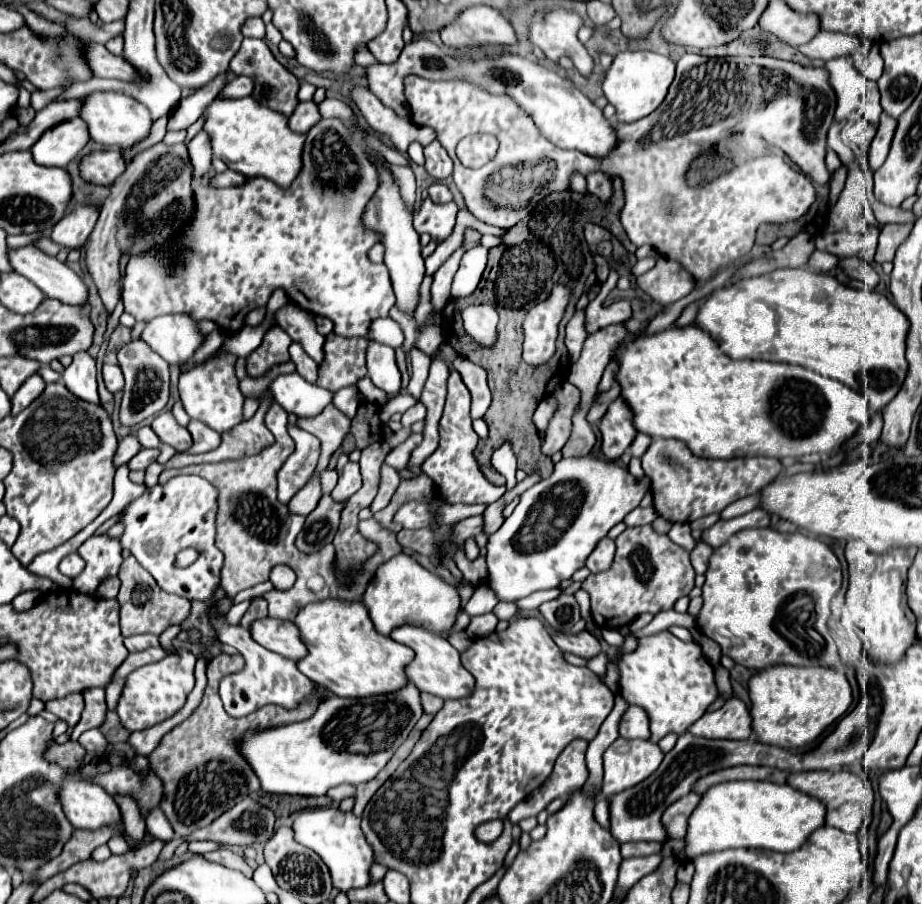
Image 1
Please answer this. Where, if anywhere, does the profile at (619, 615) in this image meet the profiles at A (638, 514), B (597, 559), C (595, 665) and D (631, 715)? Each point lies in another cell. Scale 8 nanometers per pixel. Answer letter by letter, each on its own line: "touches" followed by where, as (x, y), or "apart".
A: touches (639, 525)
B: touches (612, 560)
C: apart
D: apart

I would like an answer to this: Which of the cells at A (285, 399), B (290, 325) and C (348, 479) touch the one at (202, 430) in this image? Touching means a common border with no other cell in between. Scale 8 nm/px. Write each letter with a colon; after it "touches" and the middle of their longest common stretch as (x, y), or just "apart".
A: apart
B: apart
C: apart

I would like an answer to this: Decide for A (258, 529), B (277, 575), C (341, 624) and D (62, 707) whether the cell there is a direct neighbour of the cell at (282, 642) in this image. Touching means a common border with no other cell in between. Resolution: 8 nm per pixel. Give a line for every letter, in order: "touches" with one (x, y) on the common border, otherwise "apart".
A: touches (280, 619)
B: apart
C: touches (301, 641)
D: apart

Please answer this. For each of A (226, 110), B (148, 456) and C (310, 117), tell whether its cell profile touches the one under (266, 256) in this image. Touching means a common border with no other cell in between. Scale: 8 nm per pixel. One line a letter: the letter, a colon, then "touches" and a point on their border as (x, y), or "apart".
A: touches (296, 176)
B: apart
C: touches (313, 125)

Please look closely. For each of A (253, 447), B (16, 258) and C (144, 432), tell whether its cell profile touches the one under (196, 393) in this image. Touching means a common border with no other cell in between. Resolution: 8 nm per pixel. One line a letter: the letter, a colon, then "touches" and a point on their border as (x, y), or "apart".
A: touches (233, 427)
B: apart
C: apart

